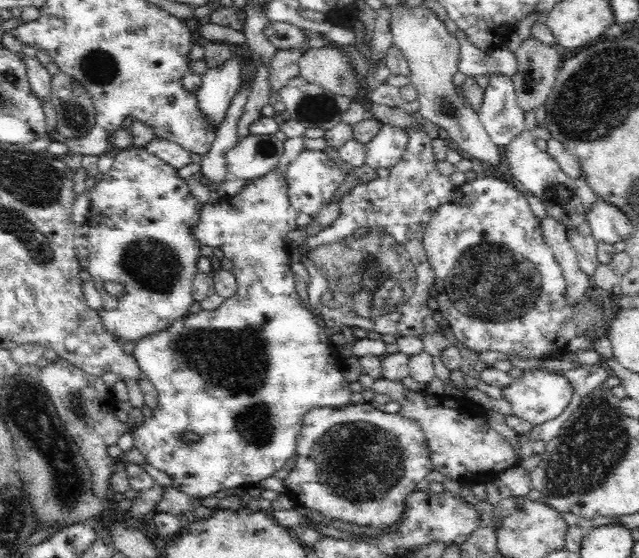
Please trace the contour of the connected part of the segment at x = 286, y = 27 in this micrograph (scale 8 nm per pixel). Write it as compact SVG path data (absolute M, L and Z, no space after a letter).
M270 21L270 25L266 23L264 34L280 50L295 49L306 52L310 49L308 40L311 34L290 23Z

